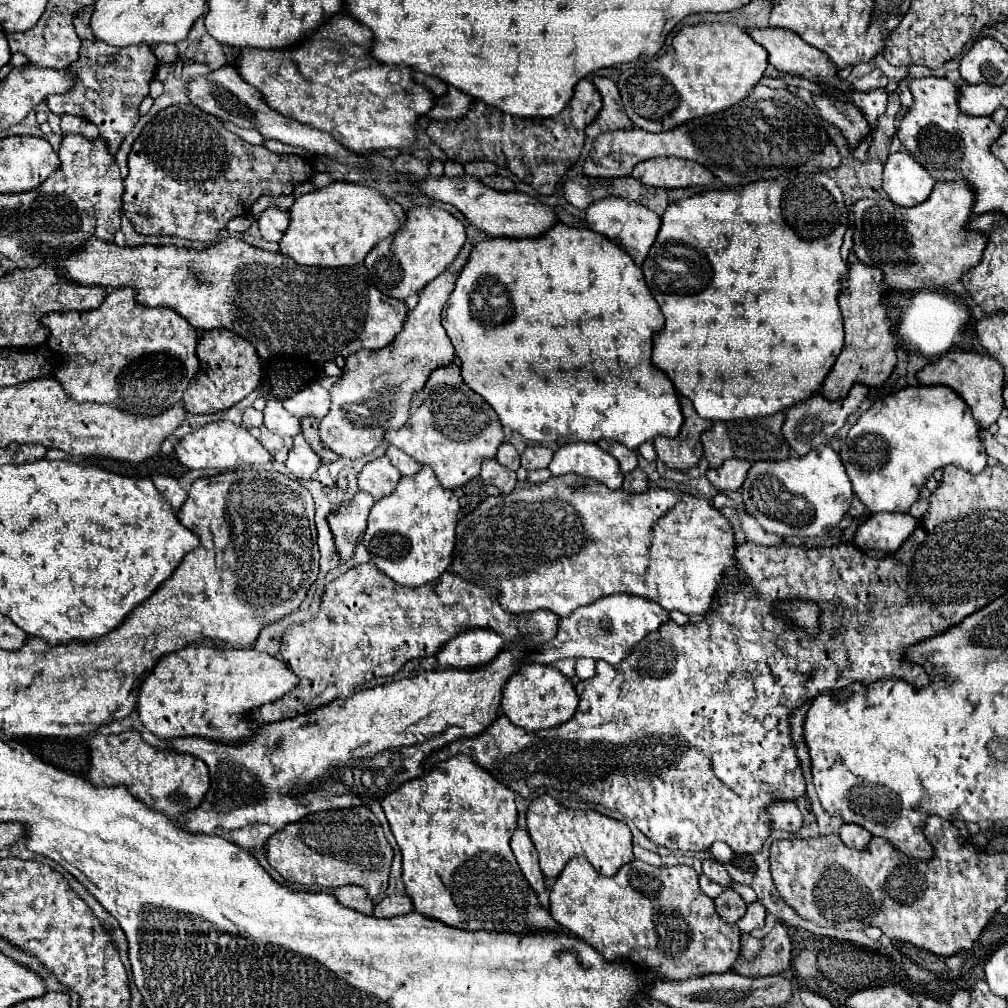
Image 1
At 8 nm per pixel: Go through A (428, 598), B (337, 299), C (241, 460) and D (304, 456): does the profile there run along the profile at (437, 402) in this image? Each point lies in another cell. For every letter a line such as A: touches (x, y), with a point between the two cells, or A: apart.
A: apart
B: apart
C: apart
D: apart

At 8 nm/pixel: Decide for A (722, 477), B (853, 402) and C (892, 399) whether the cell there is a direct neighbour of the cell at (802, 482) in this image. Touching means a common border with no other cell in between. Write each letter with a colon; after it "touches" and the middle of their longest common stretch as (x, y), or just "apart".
A: touches (745, 476)
B: touches (809, 450)
C: touches (846, 473)

